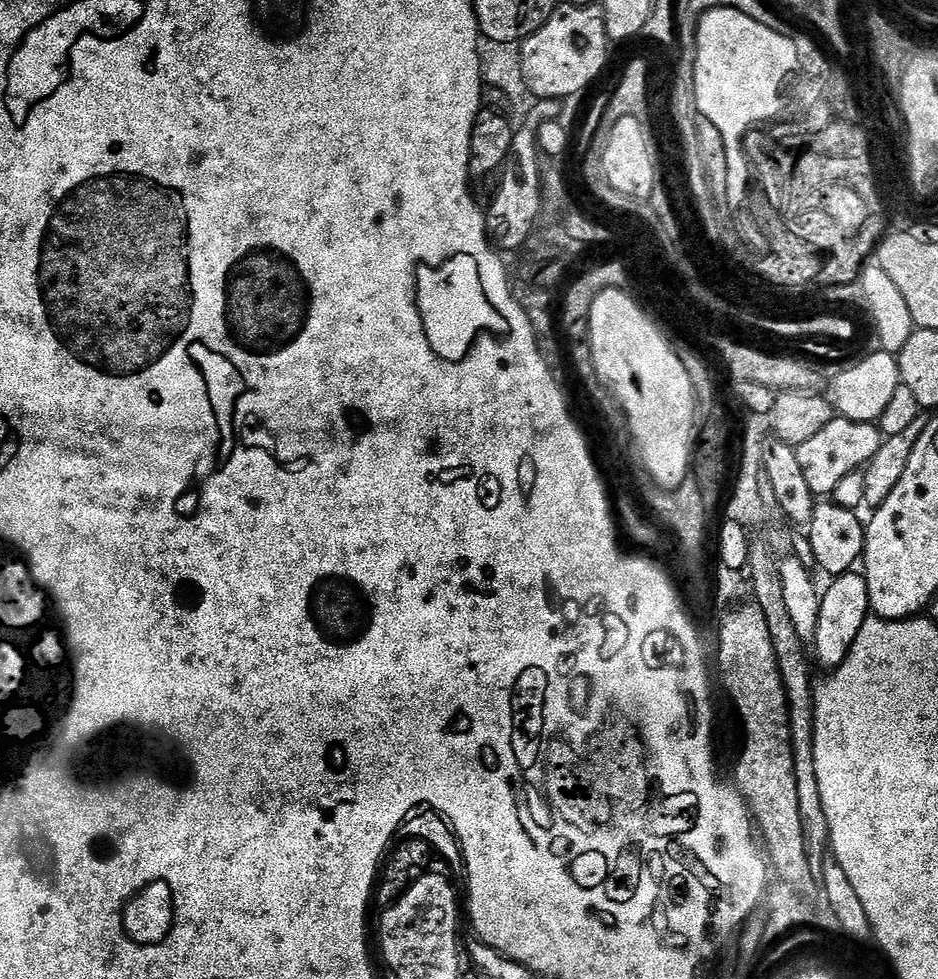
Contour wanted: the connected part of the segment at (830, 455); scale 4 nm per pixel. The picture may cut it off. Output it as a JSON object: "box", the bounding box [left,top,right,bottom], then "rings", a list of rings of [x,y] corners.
{"box":[797,418,881,497],"rings":[[[834,418],[818,434],[814,434],[814,438],[797,446],[798,466],[802,466],[802,475],[813,496],[831,497],[832,491],[836,489],[838,482],[842,482],[842,478],[846,478],[846,474],[861,471],[871,462],[874,454],[878,454],[881,439],[880,429],[875,423]]]}

